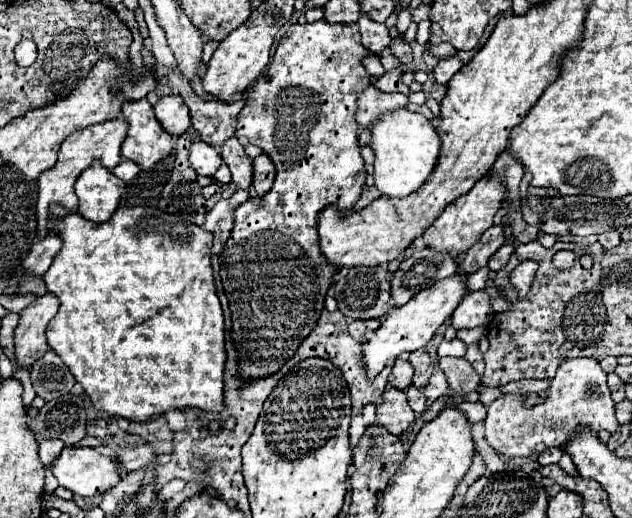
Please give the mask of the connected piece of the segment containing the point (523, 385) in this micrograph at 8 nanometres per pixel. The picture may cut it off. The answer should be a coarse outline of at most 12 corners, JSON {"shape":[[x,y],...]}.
{"shape":[[519,380],[503,384],[503,392],[541,392],[549,380]]}

